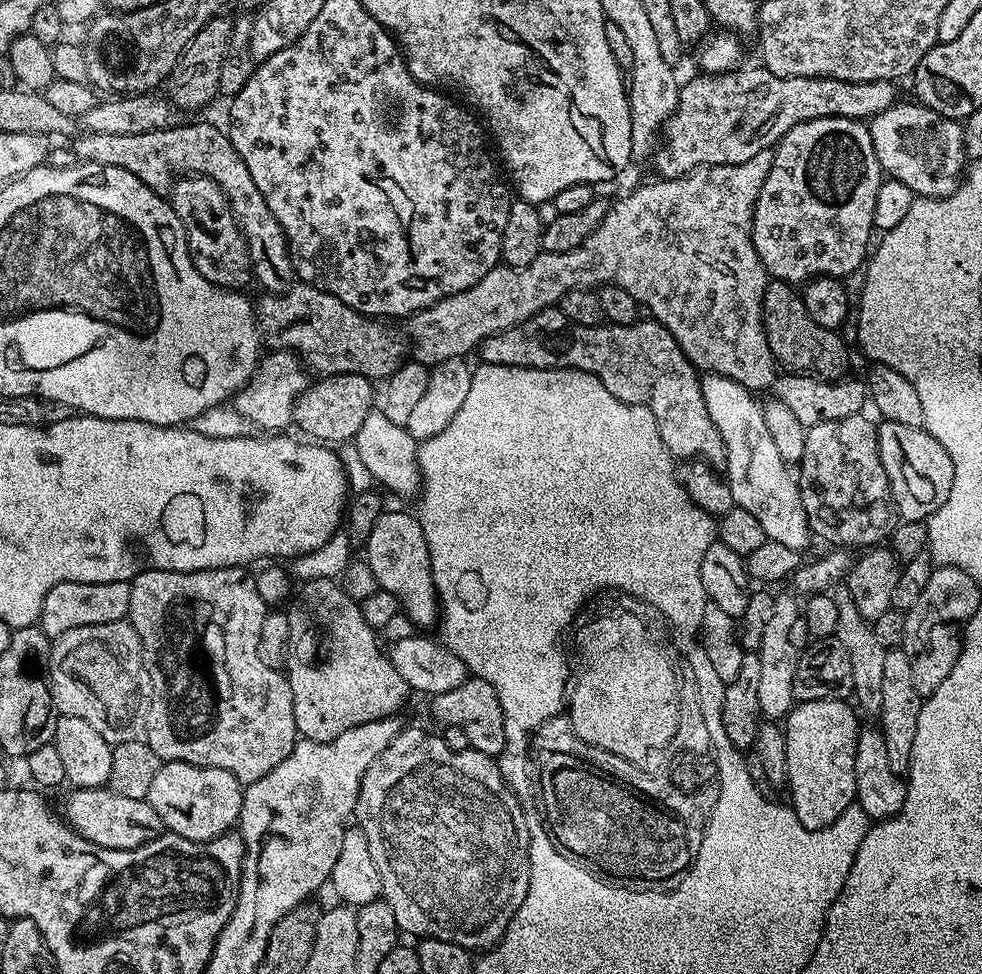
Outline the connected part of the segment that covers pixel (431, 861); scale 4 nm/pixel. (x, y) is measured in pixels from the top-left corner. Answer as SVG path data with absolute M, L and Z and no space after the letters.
M405 727L392 739L390 746L386 746L386 750L382 750L382 754L374 758L370 770L366 770L356 799L354 820L370 842L370 858L374 858L374 866L378 866L378 874L382 878L384 887L382 898L388 903L390 910L394 910L394 918L398 922L401 933L409 932L410 935L416 936L415 938L450 942L469 950L475 948L487 950L499 944L518 906L522 906L526 898L526 890L530 886L532 875L528 857L530 834L526 826L526 814L508 783L502 778L499 763L493 757L475 752L470 747L464 752L452 752L450 746L446 746L446 742L439 735L431 736L420 728Z

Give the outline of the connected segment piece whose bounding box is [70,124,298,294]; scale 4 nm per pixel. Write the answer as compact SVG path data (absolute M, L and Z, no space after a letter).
M184 124L181 128L176 127L159 128L142 134L98 134L87 131L77 135L70 147L77 161L125 168L147 188L161 194L171 193L177 178L189 174L209 176L226 194L228 205L232 207L232 213L236 215L236 221L244 233L255 283L260 283L264 290L272 294L289 291L297 283L298 277L292 265L288 239L278 218L270 214L270 206L266 198L262 198L262 190L258 190L250 170L246 170L242 154L234 150L227 131L223 127L215 128L212 124Z

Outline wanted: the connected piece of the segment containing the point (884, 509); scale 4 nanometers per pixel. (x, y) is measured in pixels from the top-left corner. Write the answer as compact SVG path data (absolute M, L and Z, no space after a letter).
M861 414L838 418L834 422L822 422L809 428L806 434L806 450L798 465L802 506L806 510L808 524L812 527L812 535L819 539L821 536L826 543L832 544L828 546L835 546L840 550L867 550L887 541L890 525L893 523L892 491L878 450L877 425L871 424L866 417L867 415Z

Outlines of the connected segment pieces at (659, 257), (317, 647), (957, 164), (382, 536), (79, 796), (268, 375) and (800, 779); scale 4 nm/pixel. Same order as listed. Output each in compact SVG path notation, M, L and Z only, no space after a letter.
M763 148L761 152L754 154L754 158L750 158L750 162L710 164L706 168L696 168L692 172L689 172L687 176L679 176L673 180L656 178L653 184L644 184L641 188L634 189L629 196L622 197L617 204L613 203L608 209L606 218L598 226L598 230L594 230L594 234L590 234L590 238L586 238L586 242L582 242L582 246L578 246L574 250L566 250L562 254L541 251L540 256L534 258L534 262L530 262L530 266L526 266L525 268L497 266L490 269L474 286L470 286L453 296L445 296L443 300L440 300L434 306L424 308L421 312L416 312L412 316L407 317L408 332L406 331L406 336L410 341L410 348L414 353L414 359L419 364L435 366L441 364L444 360L467 357L469 355L467 352L475 353L480 345L484 343L486 337L504 332L507 328L513 328L514 325L521 324L524 320L529 320L530 317L538 314L543 308L559 305L560 299L570 290L574 290L575 288L595 289L602 284L616 284L622 290L626 290L626 294L633 296L636 299L636 303L640 305L641 309L646 310L647 315L651 319L657 320L663 328L670 330L670 334L679 342L680 349L684 351L688 361L701 373L713 372L719 376L725 376L749 390L757 390L756 388L771 389L776 382L778 365L774 357L772 357L770 346L766 342L763 321L764 291L768 289L770 277L767 270L764 269L764 264L760 260L758 250L752 241L752 219L754 218L754 206L758 202L758 194L762 194L762 186L766 182L766 174L770 174L772 153L772 148Z
M335 579L306 580L291 597L286 611L290 622L290 642L286 675L294 698L294 722L297 733L305 740L330 742L338 734L375 720L386 720L397 715L396 711L410 697L408 683L398 674L391 659L380 649L377 633L372 630L348 632L348 616L359 617L360 606L351 600Z
M897 102L877 116L871 117L874 154L880 163L881 173L885 177L910 186L917 197L948 196L962 183L966 172L966 153L964 151L964 125L959 120L949 120L947 116L930 110L919 102L903 104Z
M385 510L378 522L374 522L374 530L370 530L366 551L377 585L398 598L408 623L420 630L428 630L431 624L433 627L441 615L440 601L432 577L432 559L419 519L413 513L411 516L408 512Z
M105 786L103 788L72 788L69 796L64 800L63 819L69 824L82 838L94 842L103 848L110 850L134 850L146 842L156 840L165 835L166 829L162 818L158 818L158 810L150 806L147 800L138 798L122 798L122 794L112 791Z
M272 350L256 365L256 374L236 393L234 407L253 429L264 434L280 434L287 424L293 423L292 415L298 398L309 388L310 372L303 360L294 352Z
M847 699L806 700L797 703L783 721L784 741L786 742L786 770L788 771L787 791L792 791L790 807L798 822L811 832L830 826L840 817L856 798L856 779L854 778L854 756L856 739L862 727L856 721L858 712Z

